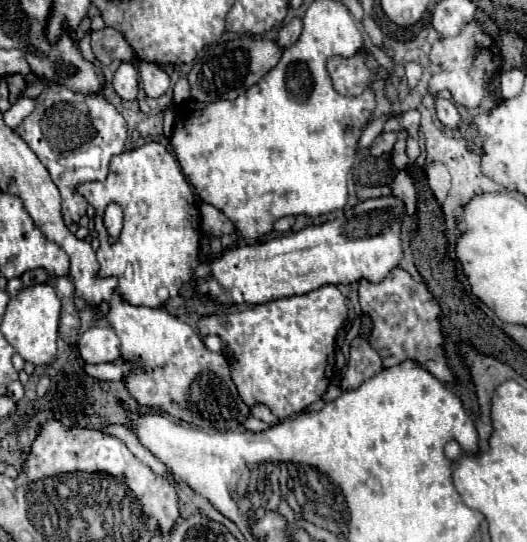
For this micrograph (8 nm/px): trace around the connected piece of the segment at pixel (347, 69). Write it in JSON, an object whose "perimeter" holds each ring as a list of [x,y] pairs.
{"perimeter":[[[355,54],[351,58],[341,58],[341,56],[333,56],[327,62],[327,70],[333,78],[333,86],[339,94],[345,96],[357,96],[361,94],[375,78],[383,78],[387,76],[387,72],[379,72],[377,76],[373,76],[369,72],[369,68],[365,66],[365,56],[363,54]]]}

